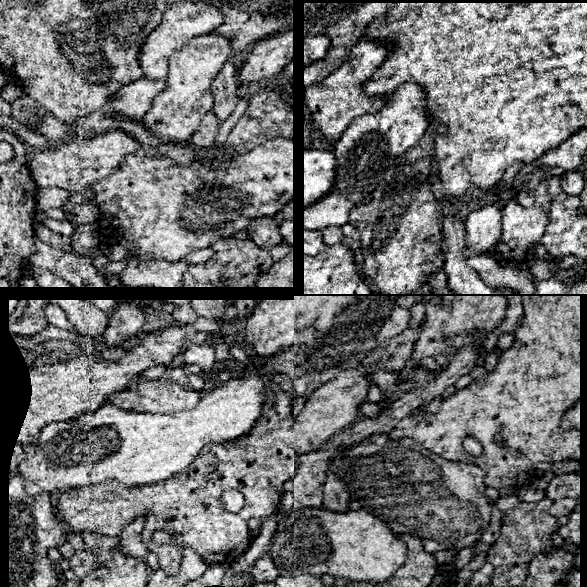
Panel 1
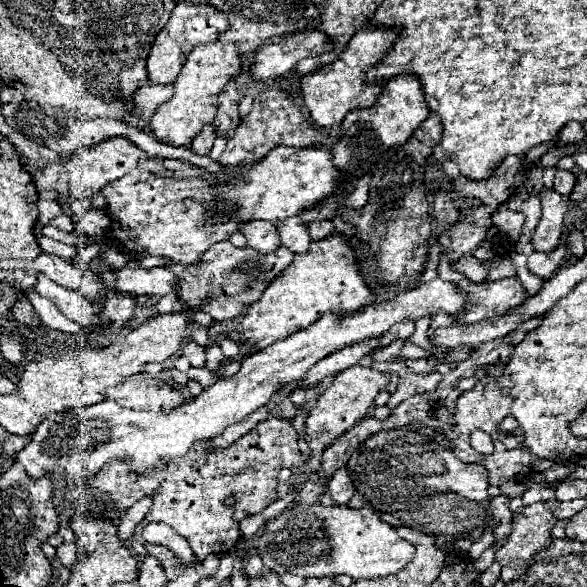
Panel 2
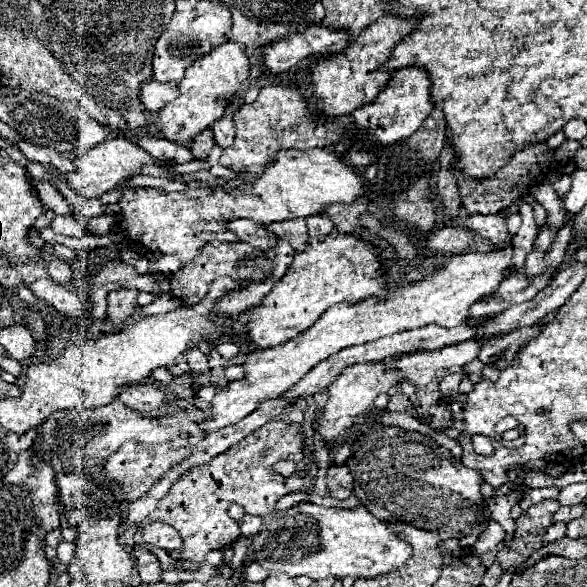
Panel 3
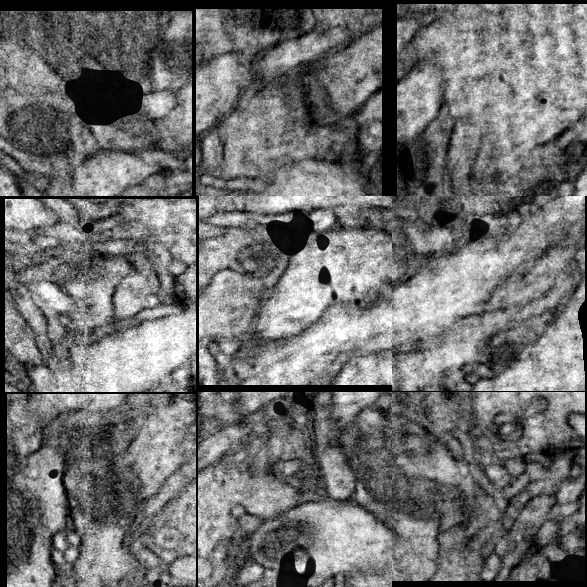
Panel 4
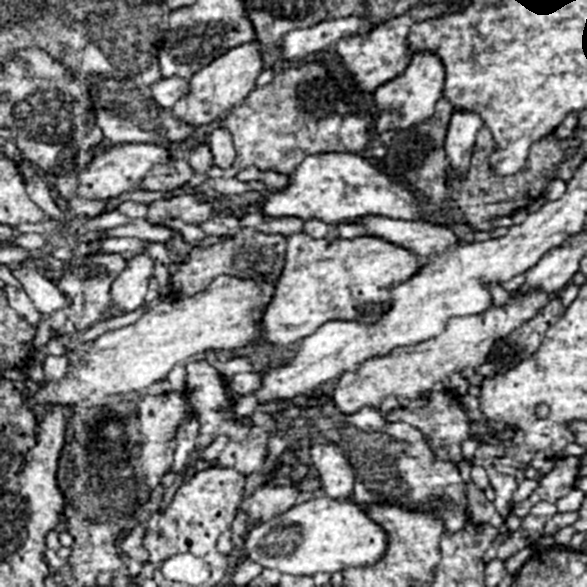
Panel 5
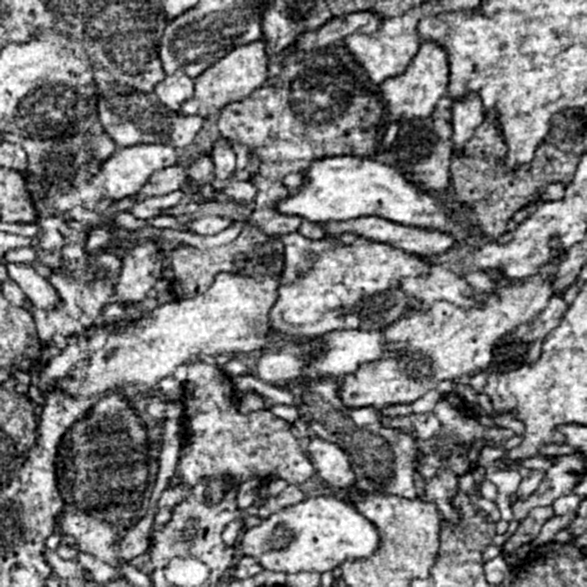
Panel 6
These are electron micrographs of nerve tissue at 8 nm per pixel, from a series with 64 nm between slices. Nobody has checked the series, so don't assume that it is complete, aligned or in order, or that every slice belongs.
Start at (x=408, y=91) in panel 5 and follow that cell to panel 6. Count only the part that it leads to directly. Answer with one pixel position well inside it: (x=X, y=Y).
(x=411, y=96)

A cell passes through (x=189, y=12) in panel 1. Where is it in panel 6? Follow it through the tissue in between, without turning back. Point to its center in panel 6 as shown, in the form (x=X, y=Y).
(x=229, y=15)

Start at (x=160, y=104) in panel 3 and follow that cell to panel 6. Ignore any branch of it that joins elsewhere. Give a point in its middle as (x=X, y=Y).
(x=176, y=90)

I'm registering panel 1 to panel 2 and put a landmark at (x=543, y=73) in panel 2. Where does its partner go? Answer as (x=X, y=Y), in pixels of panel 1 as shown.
(x=553, y=75)

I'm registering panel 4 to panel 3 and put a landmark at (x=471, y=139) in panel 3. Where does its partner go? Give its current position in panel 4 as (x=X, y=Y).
(x=476, y=142)

